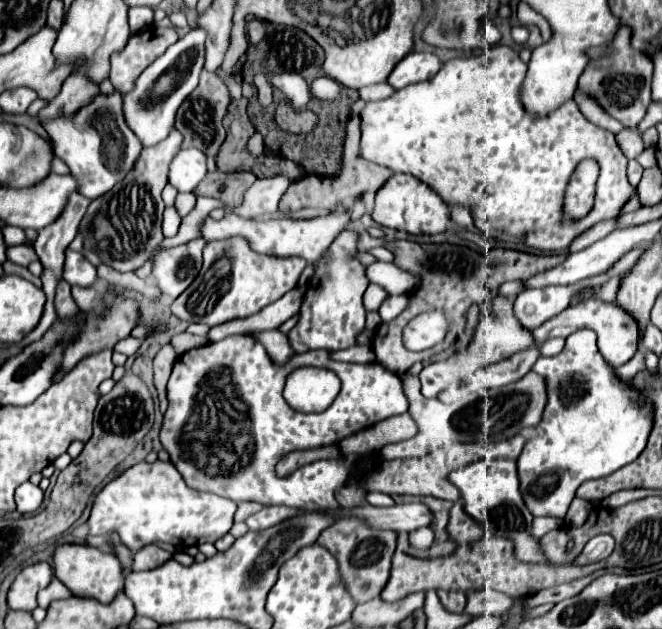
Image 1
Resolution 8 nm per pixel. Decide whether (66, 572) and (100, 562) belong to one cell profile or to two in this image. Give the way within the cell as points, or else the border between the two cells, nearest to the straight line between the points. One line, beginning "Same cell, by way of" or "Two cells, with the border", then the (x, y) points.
Same cell, by way of (66, 575)

